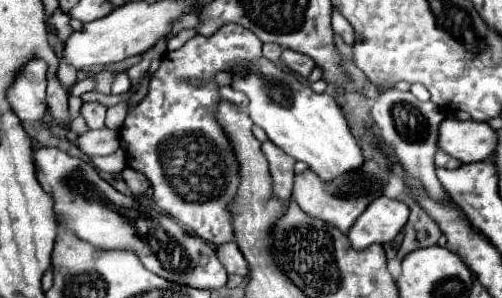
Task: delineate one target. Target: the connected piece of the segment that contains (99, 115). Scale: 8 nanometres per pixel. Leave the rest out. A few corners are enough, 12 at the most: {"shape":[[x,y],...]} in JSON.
{"shape":[[84,103],[82,115],[88,129],[104,129],[106,107]]}

